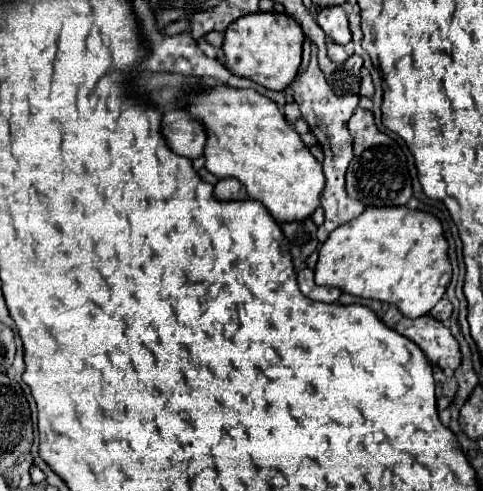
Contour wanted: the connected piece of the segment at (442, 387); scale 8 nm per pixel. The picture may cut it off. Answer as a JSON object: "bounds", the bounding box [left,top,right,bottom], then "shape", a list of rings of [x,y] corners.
{"bounds":[433,365,457,409],"shape":[[[433,365],[433,377],[435,377],[435,385],[437,385],[437,407],[445,409],[457,393],[457,381],[455,381],[455,377],[447,377],[443,373],[443,369],[439,369],[435,365]]]}

